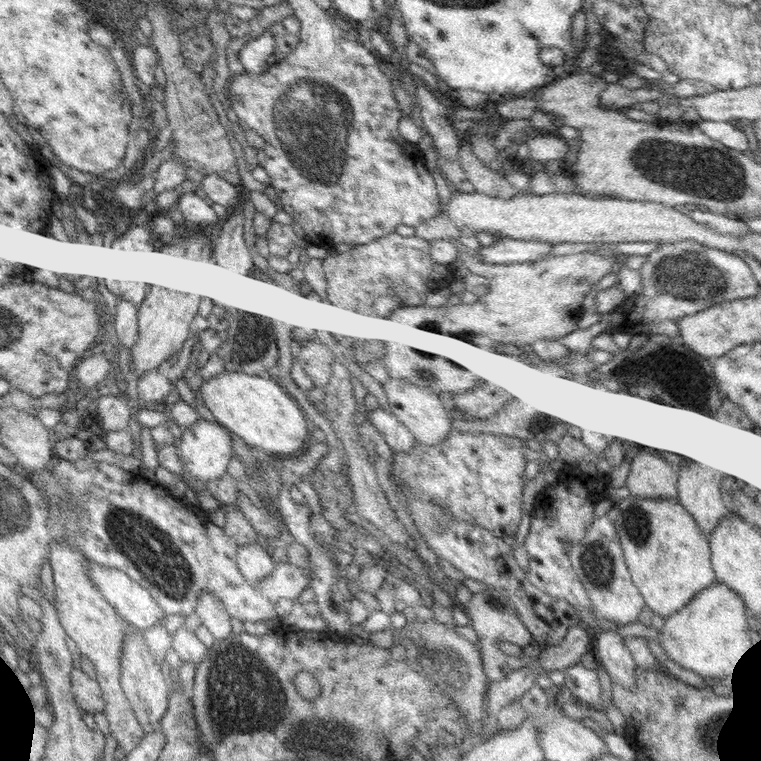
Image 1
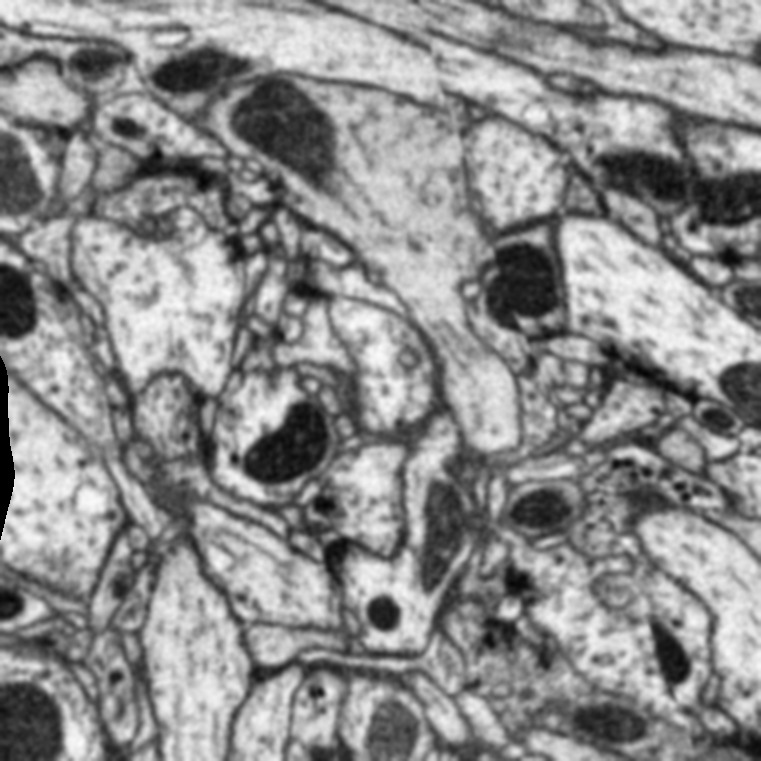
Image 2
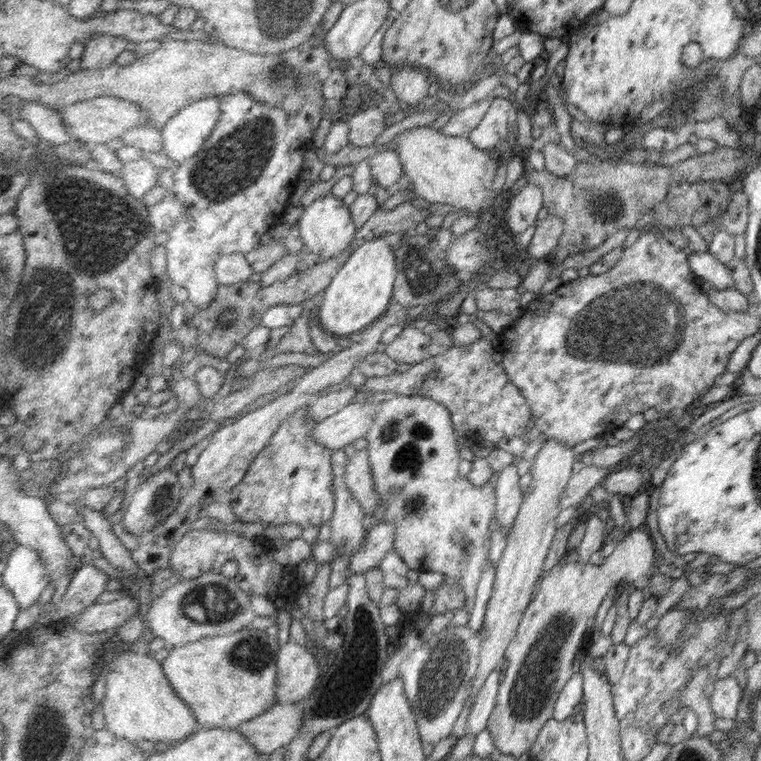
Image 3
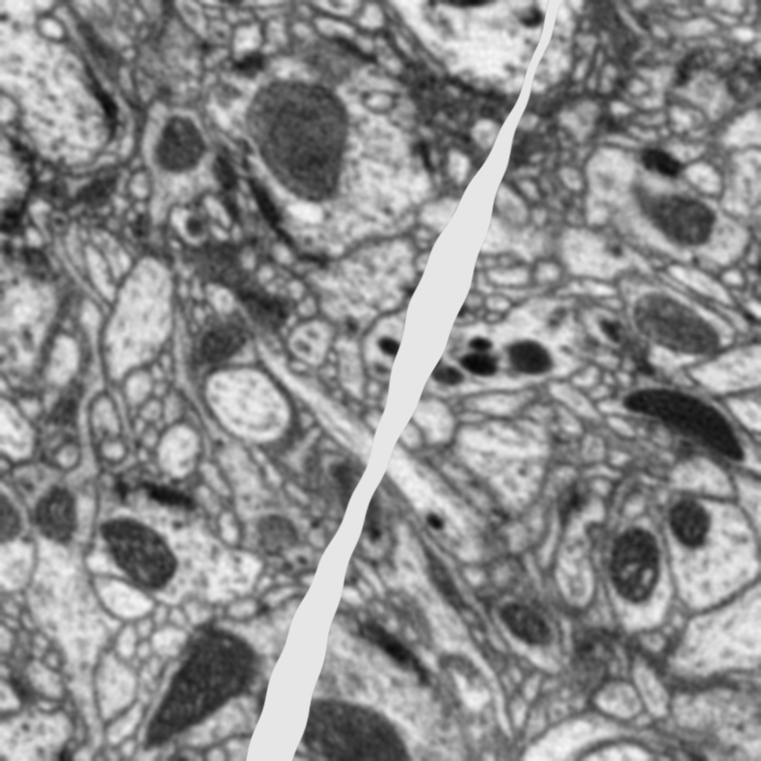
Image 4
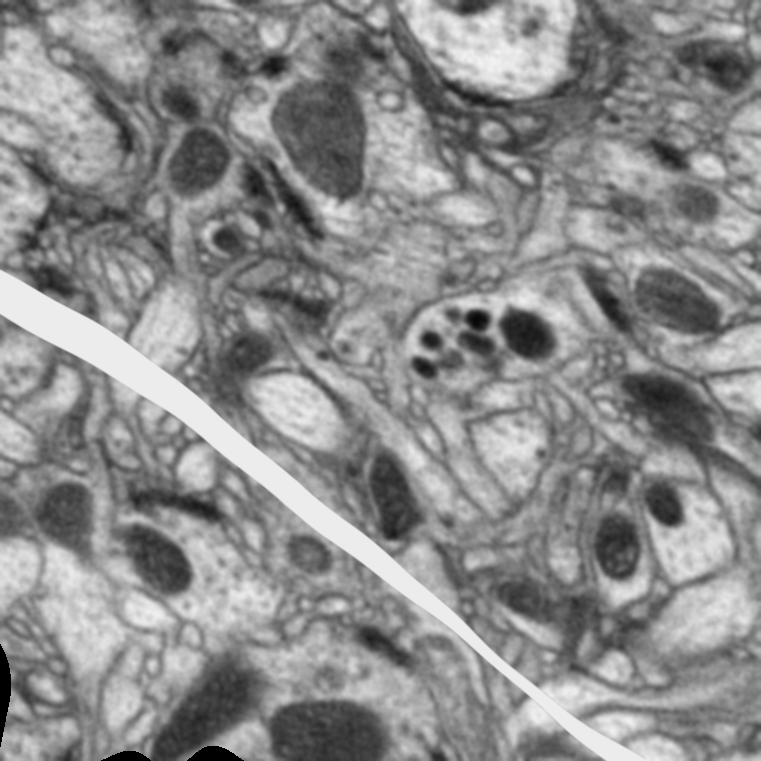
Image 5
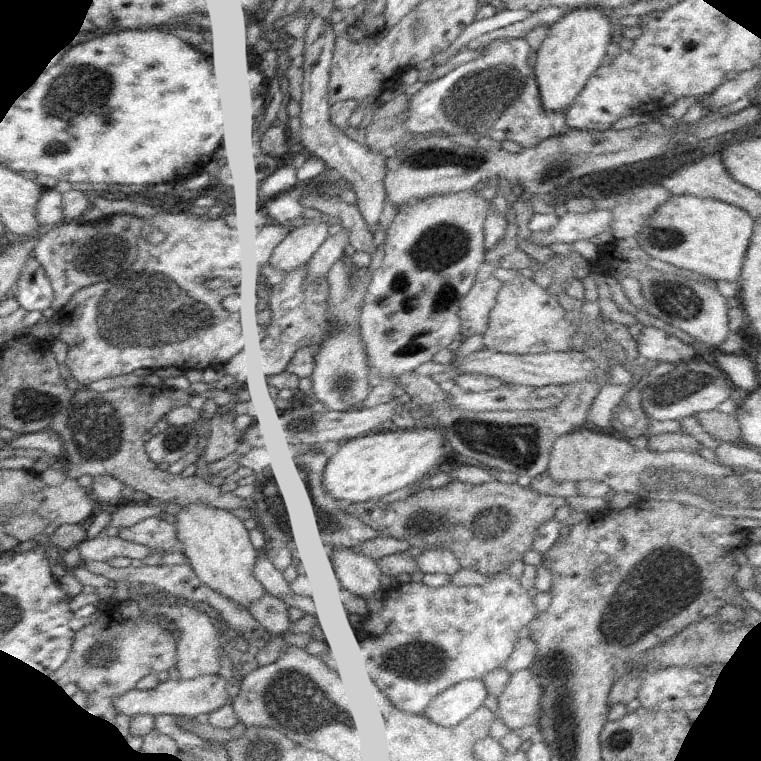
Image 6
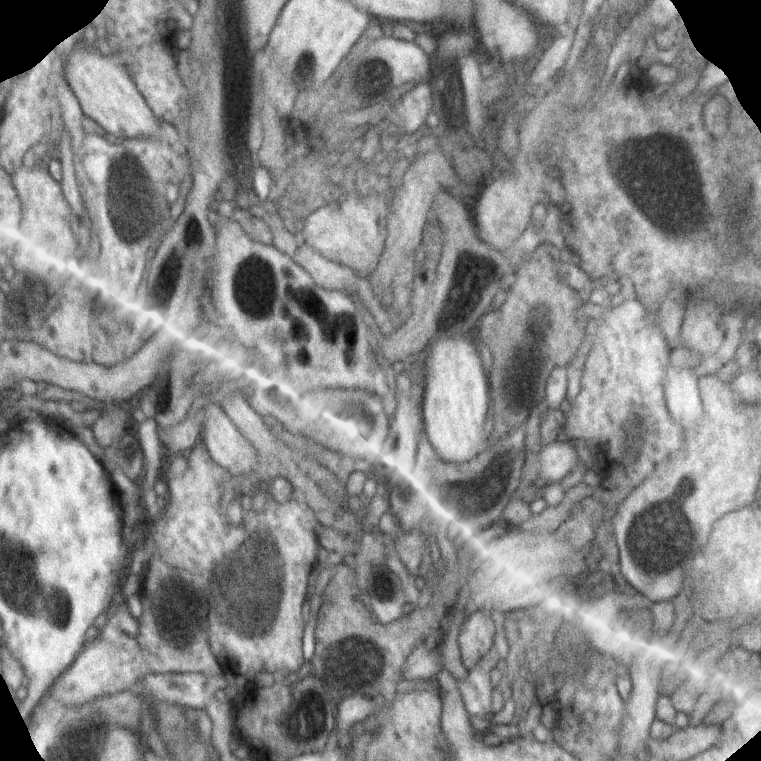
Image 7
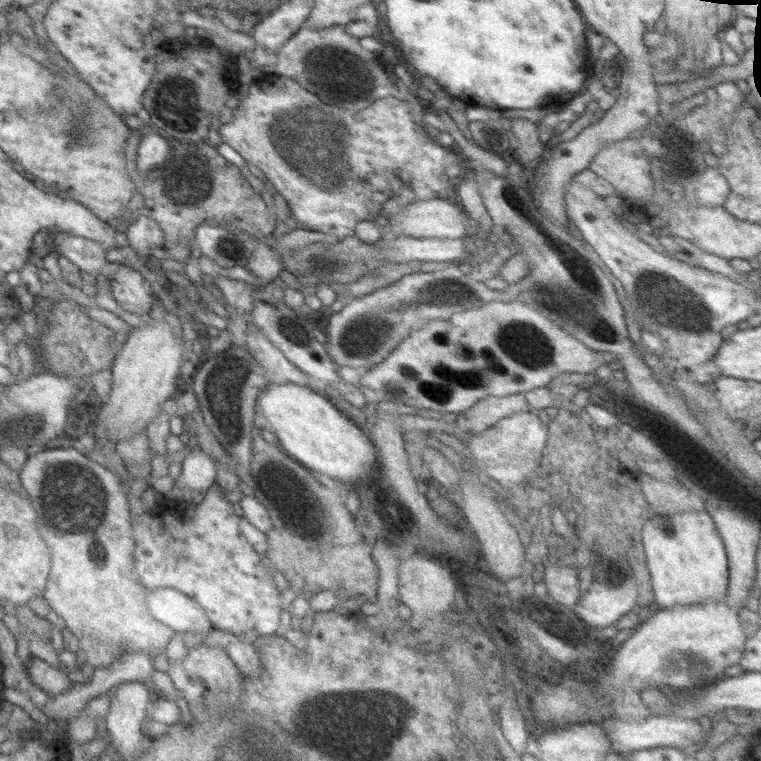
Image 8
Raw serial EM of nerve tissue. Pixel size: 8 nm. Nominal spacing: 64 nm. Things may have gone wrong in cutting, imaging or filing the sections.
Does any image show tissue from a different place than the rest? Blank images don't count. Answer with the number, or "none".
2

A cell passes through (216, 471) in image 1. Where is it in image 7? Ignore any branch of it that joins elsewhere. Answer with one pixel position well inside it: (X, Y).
(559, 459)

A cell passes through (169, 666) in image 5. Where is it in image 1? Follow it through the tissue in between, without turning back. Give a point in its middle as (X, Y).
(188, 647)

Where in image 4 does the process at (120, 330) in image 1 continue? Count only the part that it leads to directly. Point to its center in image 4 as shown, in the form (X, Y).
(97, 273)

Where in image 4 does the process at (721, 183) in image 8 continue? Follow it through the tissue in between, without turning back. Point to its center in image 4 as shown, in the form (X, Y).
(702, 176)

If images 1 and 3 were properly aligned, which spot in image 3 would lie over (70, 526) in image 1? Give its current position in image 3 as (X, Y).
(263, 75)

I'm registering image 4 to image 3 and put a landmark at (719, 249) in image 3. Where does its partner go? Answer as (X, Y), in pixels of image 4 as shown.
(220, 36)

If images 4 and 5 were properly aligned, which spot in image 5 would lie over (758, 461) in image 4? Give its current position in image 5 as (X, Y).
(730, 442)

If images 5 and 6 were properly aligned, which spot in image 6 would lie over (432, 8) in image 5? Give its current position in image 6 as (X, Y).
(91, 150)

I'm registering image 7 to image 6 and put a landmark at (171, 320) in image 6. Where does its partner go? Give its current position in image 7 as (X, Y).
(262, 567)

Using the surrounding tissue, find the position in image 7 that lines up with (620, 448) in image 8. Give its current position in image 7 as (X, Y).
(274, 148)

